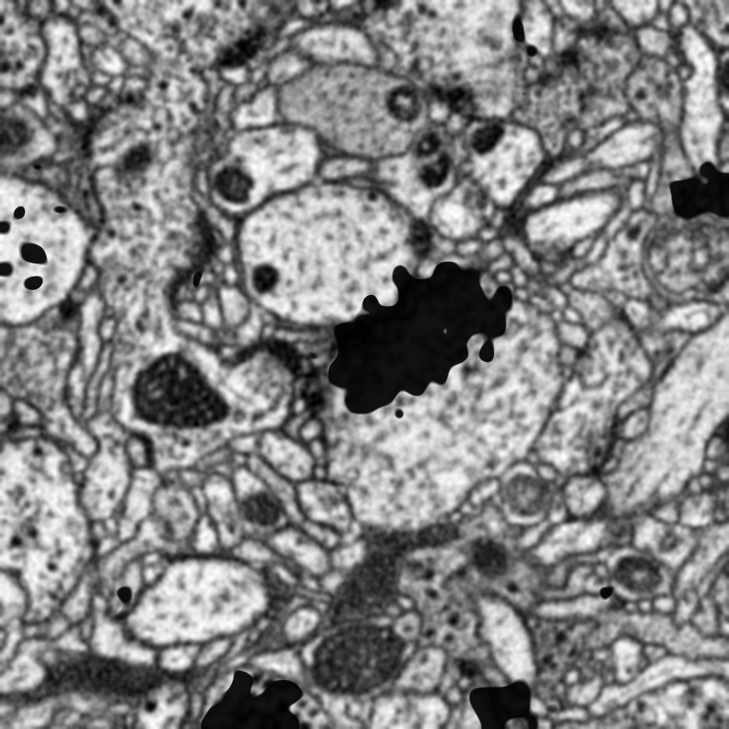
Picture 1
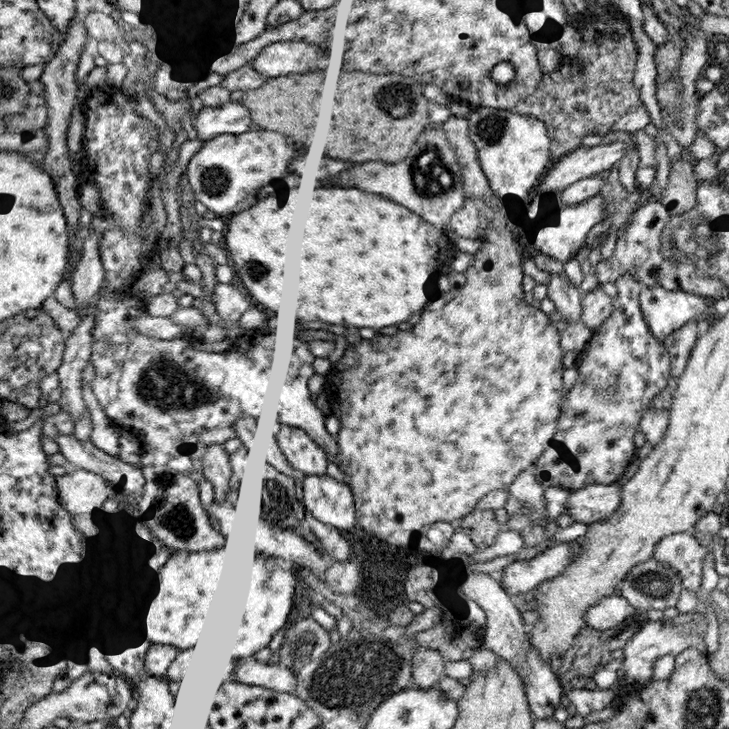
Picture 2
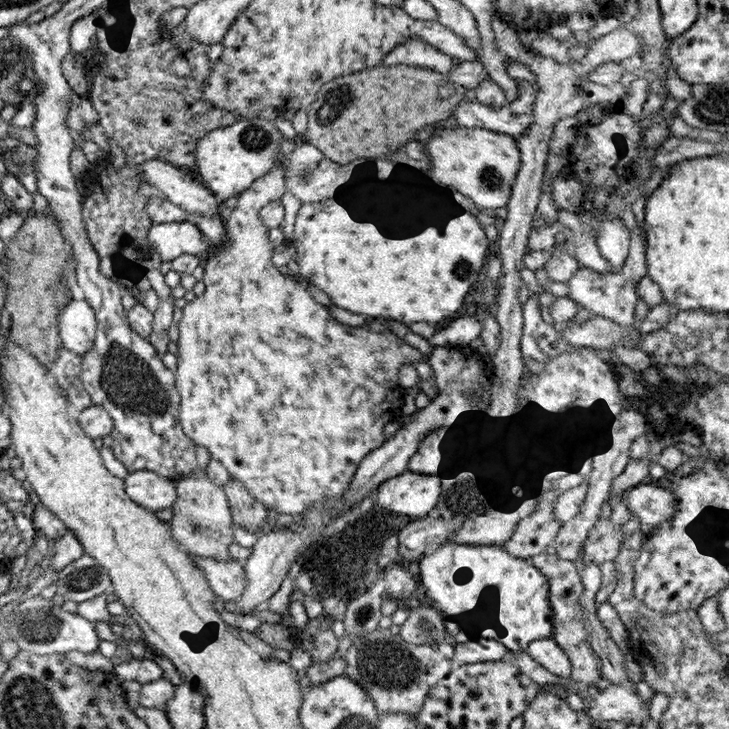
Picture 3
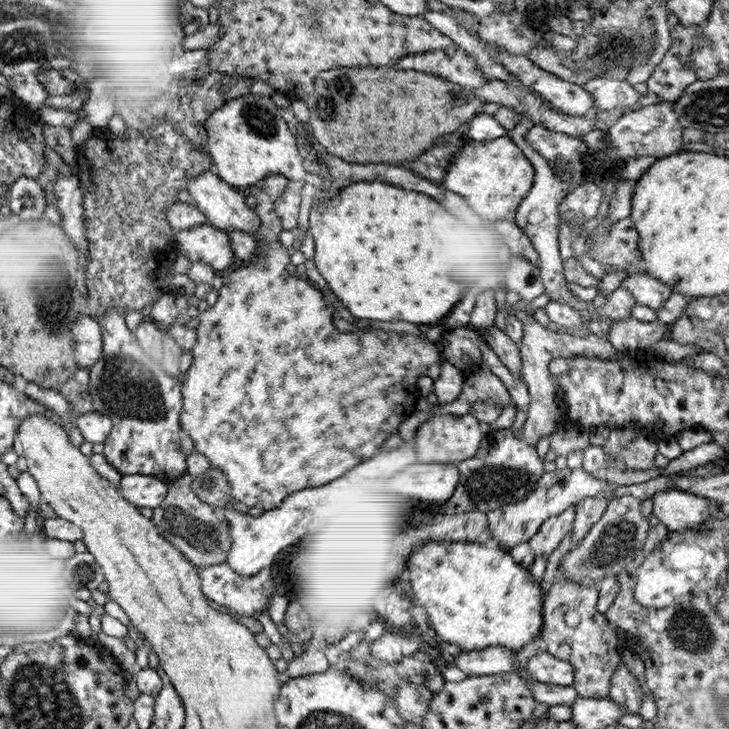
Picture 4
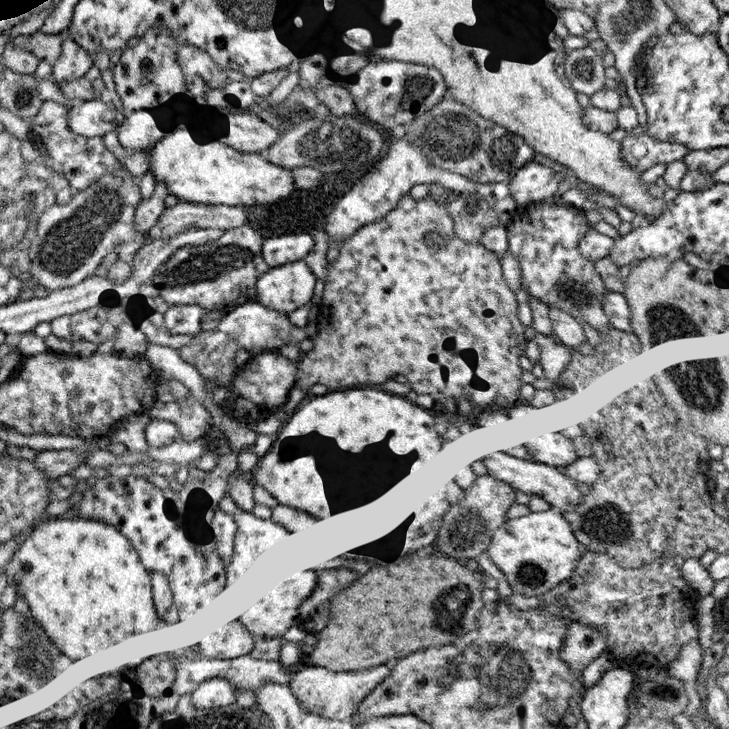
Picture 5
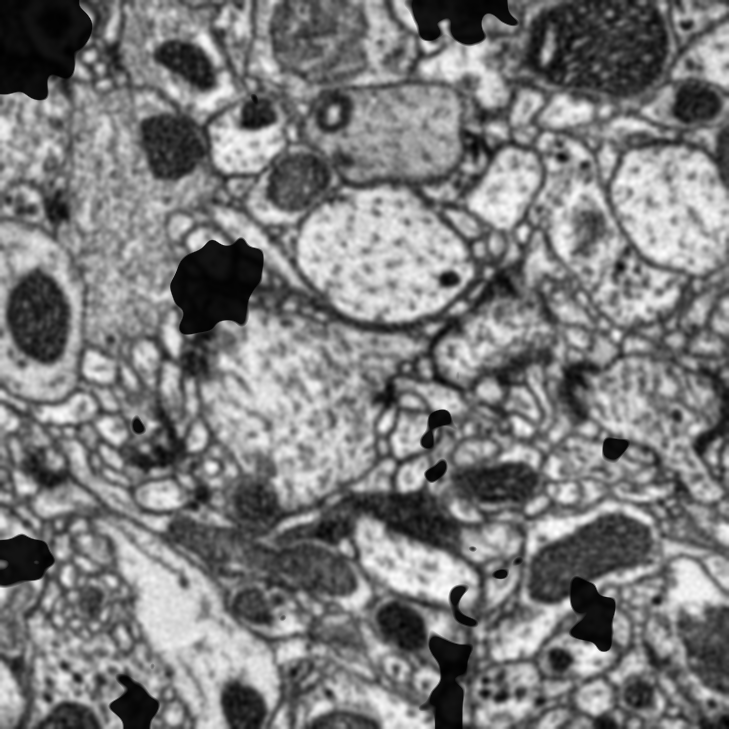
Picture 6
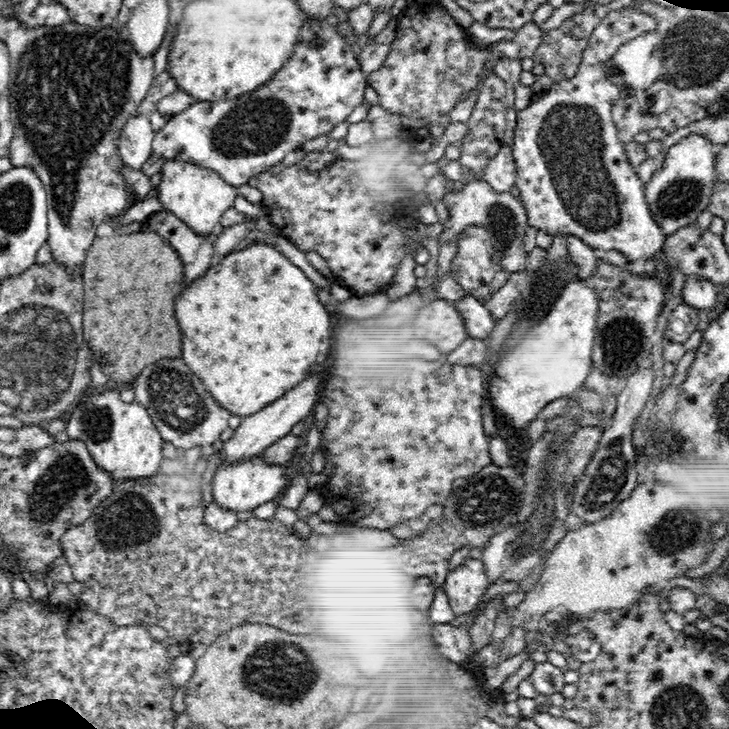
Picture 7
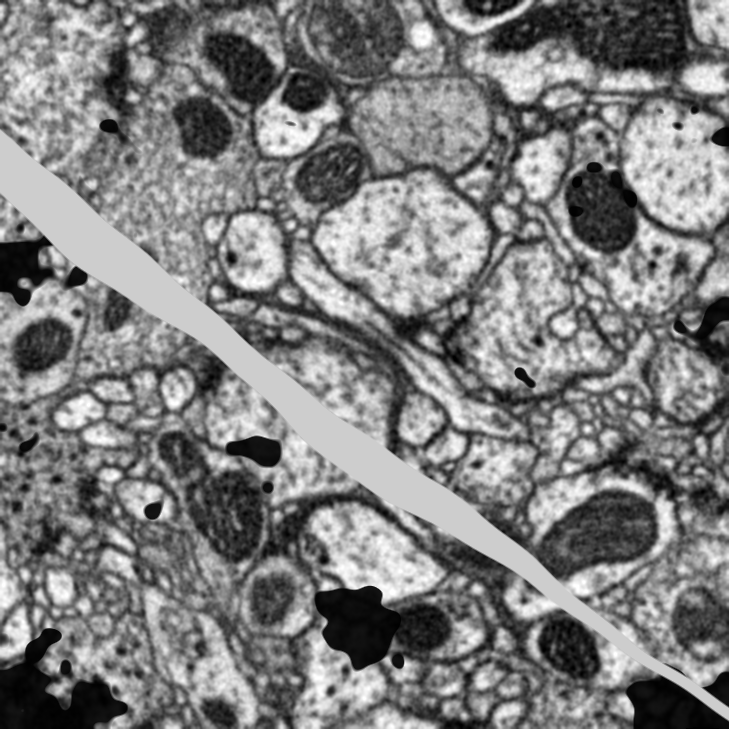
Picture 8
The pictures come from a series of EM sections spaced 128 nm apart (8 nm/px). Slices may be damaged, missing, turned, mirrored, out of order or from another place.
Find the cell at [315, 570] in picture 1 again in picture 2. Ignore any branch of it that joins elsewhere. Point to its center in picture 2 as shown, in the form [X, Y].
[266, 540]

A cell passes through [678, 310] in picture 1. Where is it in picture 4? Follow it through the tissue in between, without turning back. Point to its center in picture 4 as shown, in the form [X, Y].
[86, 341]

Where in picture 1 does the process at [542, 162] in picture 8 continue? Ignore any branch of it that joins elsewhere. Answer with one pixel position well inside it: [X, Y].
[261, 162]

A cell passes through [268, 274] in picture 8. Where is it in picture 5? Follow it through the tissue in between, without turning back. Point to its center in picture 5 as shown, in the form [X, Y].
[549, 446]

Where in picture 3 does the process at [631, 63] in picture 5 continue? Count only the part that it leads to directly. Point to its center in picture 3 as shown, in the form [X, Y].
[38, 626]

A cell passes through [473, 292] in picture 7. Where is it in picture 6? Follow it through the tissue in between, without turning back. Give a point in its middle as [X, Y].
[470, 452]

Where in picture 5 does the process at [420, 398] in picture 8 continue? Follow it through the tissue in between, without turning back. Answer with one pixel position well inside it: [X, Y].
[286, 288]

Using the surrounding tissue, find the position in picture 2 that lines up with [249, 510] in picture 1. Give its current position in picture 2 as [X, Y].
[265, 506]

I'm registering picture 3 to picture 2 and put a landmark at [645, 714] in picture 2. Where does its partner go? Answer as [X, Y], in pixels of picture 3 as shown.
[86, 706]

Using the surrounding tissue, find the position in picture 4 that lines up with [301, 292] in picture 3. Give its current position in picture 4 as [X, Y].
[320, 298]

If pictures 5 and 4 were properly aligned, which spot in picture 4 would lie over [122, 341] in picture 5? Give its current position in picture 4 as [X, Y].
[593, 427]

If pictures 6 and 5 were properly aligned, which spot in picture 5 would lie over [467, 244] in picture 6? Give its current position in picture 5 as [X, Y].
[283, 496]

